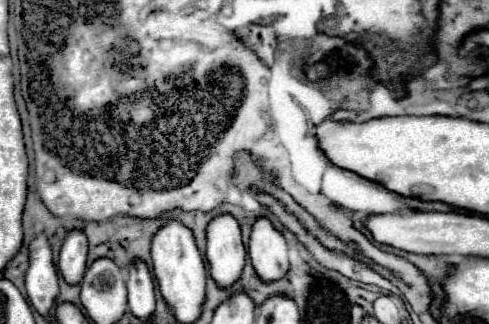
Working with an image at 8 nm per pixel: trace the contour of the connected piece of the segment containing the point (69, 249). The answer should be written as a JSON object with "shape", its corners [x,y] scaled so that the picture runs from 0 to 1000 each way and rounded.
{"shape":[[[151,710],[135,728],[127,772],[123,772],[123,802],[119,827],[123,846],[131,852],[135,877],[164,877],[176,840],[176,784],[180,784],[180,741],[168,716]]]}

